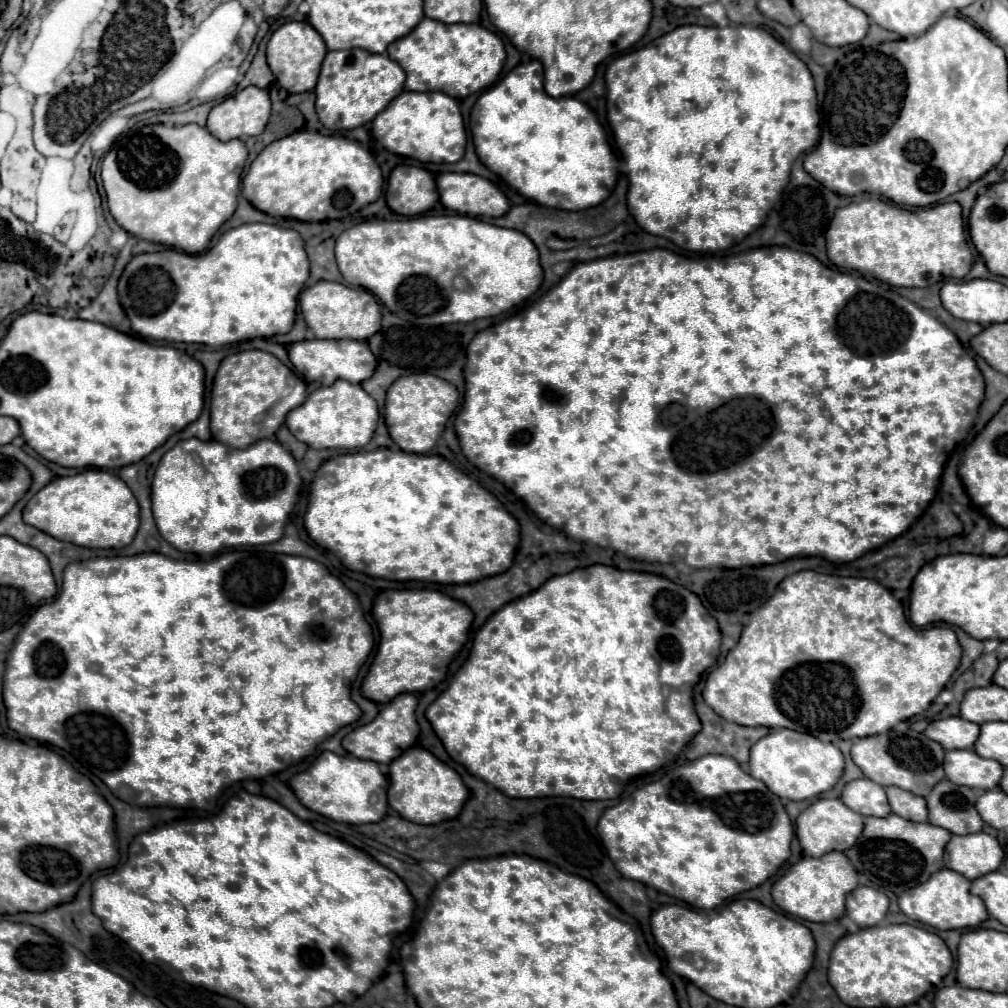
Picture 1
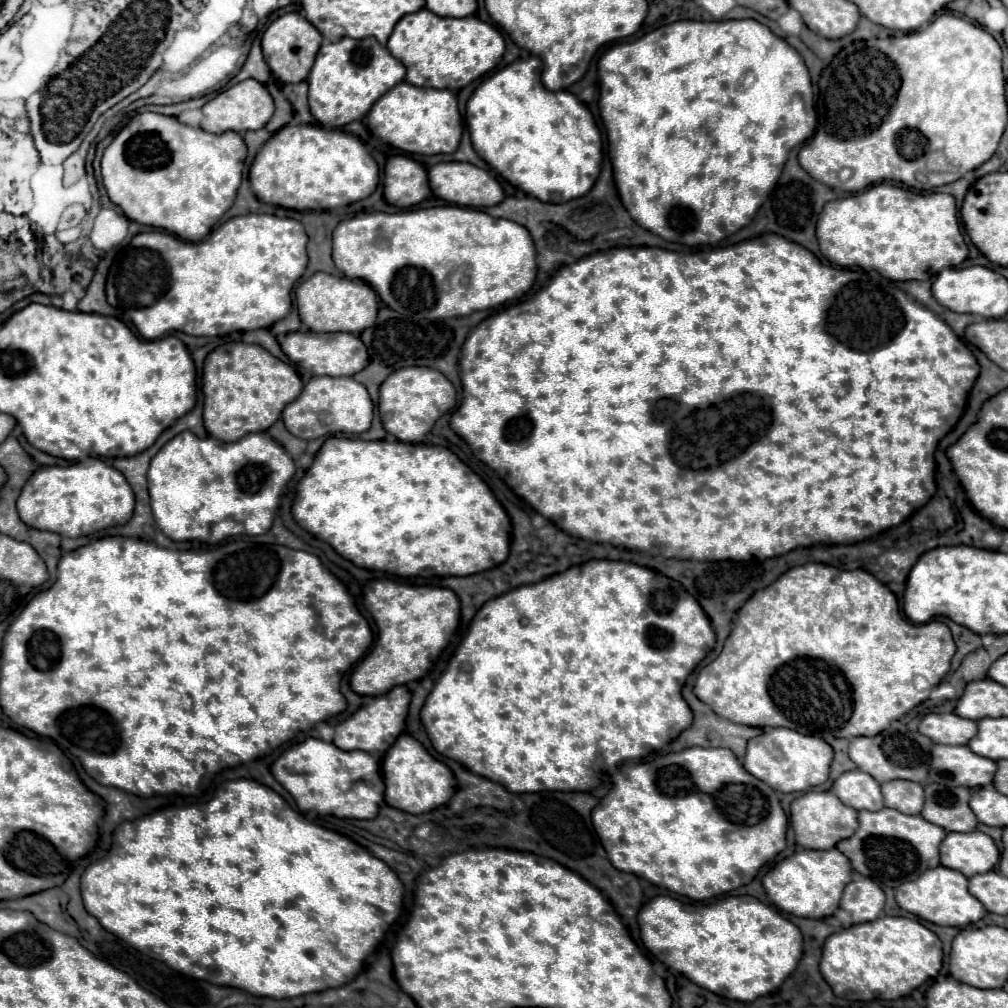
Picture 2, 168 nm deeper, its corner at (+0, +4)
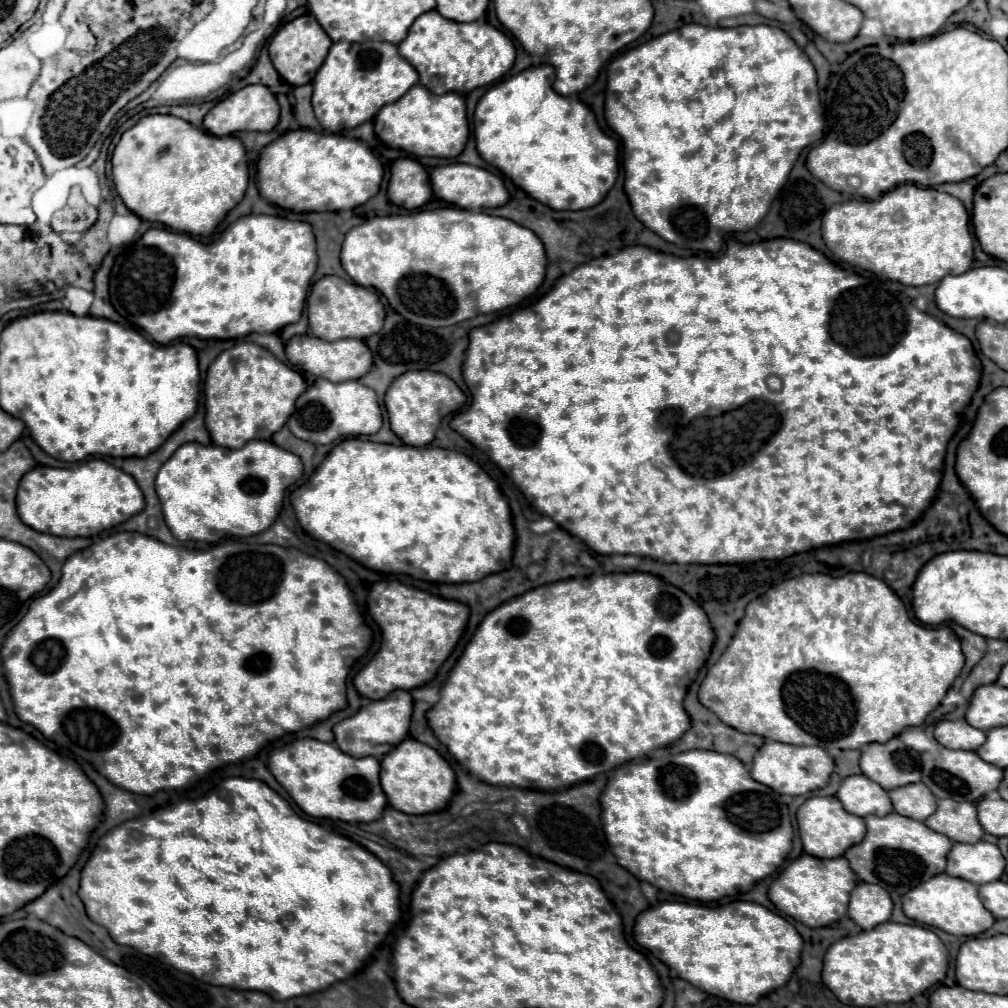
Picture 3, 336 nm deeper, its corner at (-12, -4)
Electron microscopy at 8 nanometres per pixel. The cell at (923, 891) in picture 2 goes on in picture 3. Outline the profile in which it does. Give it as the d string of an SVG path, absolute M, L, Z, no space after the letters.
M946 873L934 875L928 881L920 883L918 887L910 889L902 897L902 911L906 917L910 917L918 923L938 927L956 937L980 935L986 929L990 929L994 923L994 915L982 905L980 897L978 897L978 885L958 879L958 877L950 877Z

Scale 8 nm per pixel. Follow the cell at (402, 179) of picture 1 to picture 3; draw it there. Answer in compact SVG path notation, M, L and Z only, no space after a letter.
M410 157L396 159L390 167L388 199L404 209L418 209L426 205L432 197L432 187L428 183L426 169Z

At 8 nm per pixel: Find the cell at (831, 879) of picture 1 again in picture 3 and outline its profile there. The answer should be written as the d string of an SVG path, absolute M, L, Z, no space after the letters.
M802 853L768 887L768 899L778 911L808 927L826 927L840 921L848 911L848 895L856 887L856 875L844 857L816 859Z

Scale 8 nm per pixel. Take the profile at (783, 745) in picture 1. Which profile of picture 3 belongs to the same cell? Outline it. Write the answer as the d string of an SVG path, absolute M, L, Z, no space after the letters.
M766 741L754 755L752 779L772 787L776 793L786 795L804 795L808 791L820 789L828 783L830 773L834 771L832 757L822 747L806 747L806 745L788 745L778 741Z

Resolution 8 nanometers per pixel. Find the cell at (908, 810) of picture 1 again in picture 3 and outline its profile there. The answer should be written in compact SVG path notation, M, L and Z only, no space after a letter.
M910 783L904 787L896 787L888 791L894 811L898 815L916 819L916 821L926 821L934 811L936 811L936 797L924 783Z

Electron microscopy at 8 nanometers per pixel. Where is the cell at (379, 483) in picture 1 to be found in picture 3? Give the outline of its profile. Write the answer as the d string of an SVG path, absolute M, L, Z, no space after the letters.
M350 437L340 441L320 463L320 467L314 471L314 475L308 479L306 487L300 485L298 489L292 491L290 495L294 513L302 525L302 529L318 539L328 543L340 553L346 553L354 561L362 563L364 567L380 573L394 573L394 575L410 575L414 579L424 579L424 581L436 581L436 583L472 583L484 579L488 573L496 573L502 567L510 565L512 559L512 545L514 545L514 527L510 521L510 507L504 495L500 493L496 481L490 479L490 475L470 457L458 451L442 449L442 447L408 447L408 445L386 445L386 443L374 443L374 441L364 441L358 437Z

